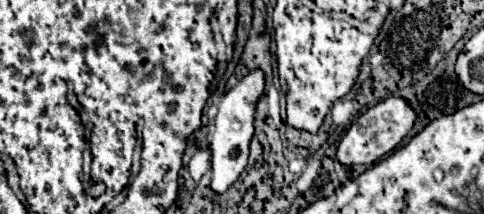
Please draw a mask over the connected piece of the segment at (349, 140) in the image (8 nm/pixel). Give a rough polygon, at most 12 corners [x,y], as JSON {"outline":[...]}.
{"outline":[[390,96],[364,112],[338,146],[340,164],[372,164],[416,120]]}

